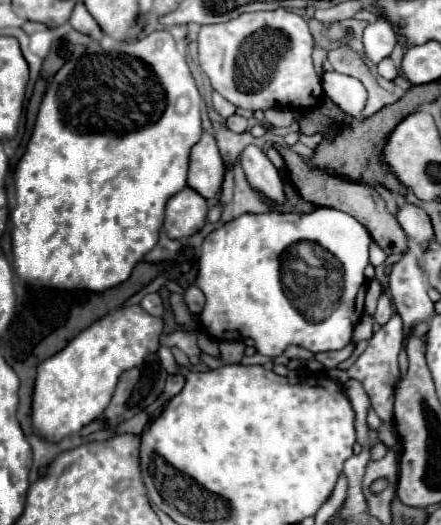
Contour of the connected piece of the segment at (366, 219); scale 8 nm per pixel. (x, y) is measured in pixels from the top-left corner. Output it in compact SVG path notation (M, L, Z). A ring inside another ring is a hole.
M275 143L275 147L285 157L285 163L287 163L287 169L289 169L289 177L295 183L295 187L299 189L299 193L301 193L303 199L307 199L307 201L311 201L311 203L315 203L319 207L333 207L333 209L349 213L359 223L363 223L363 227L367 227L367 231L371 233L373 241L385 253L407 253L409 251L407 235L399 227L397 219L387 211L385 201L381 199L381 195L373 187L363 187L361 183L351 183L351 181L339 179L335 175L327 175L325 171L311 169L309 163L305 159L301 159L297 153L293 153L291 149L285 149L285 147L281 147L277 143Z

